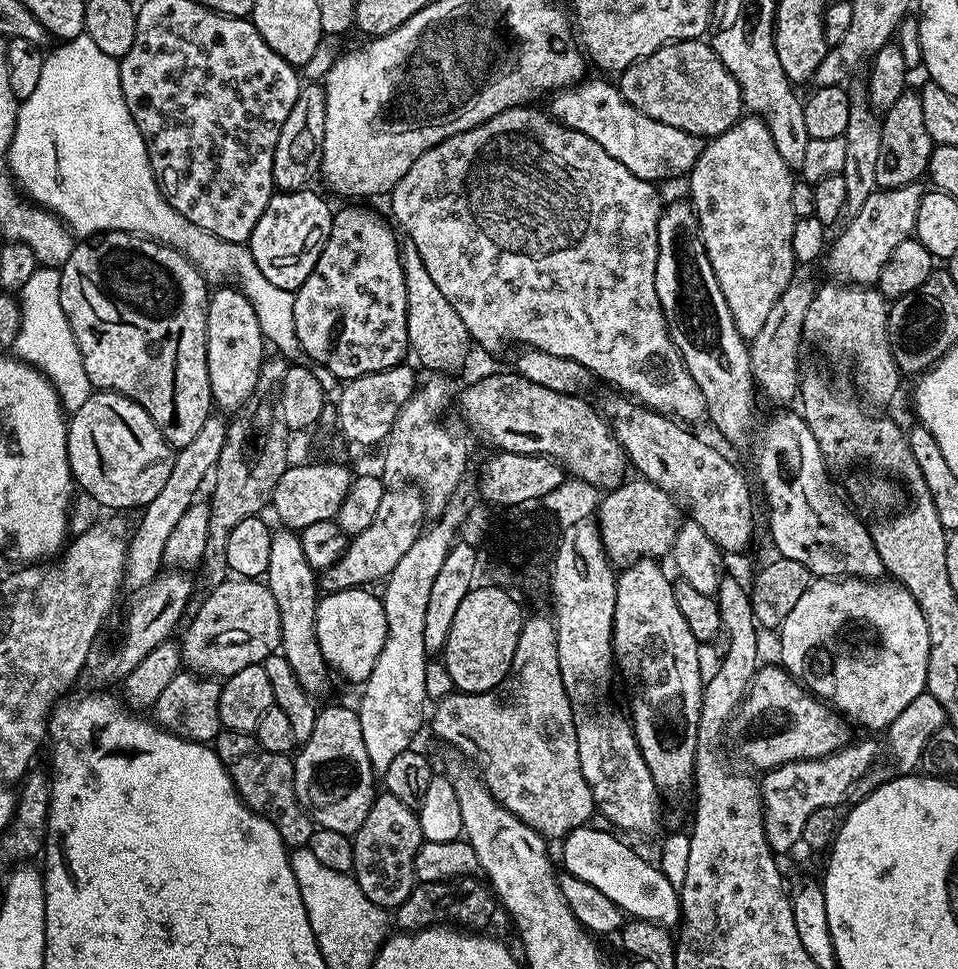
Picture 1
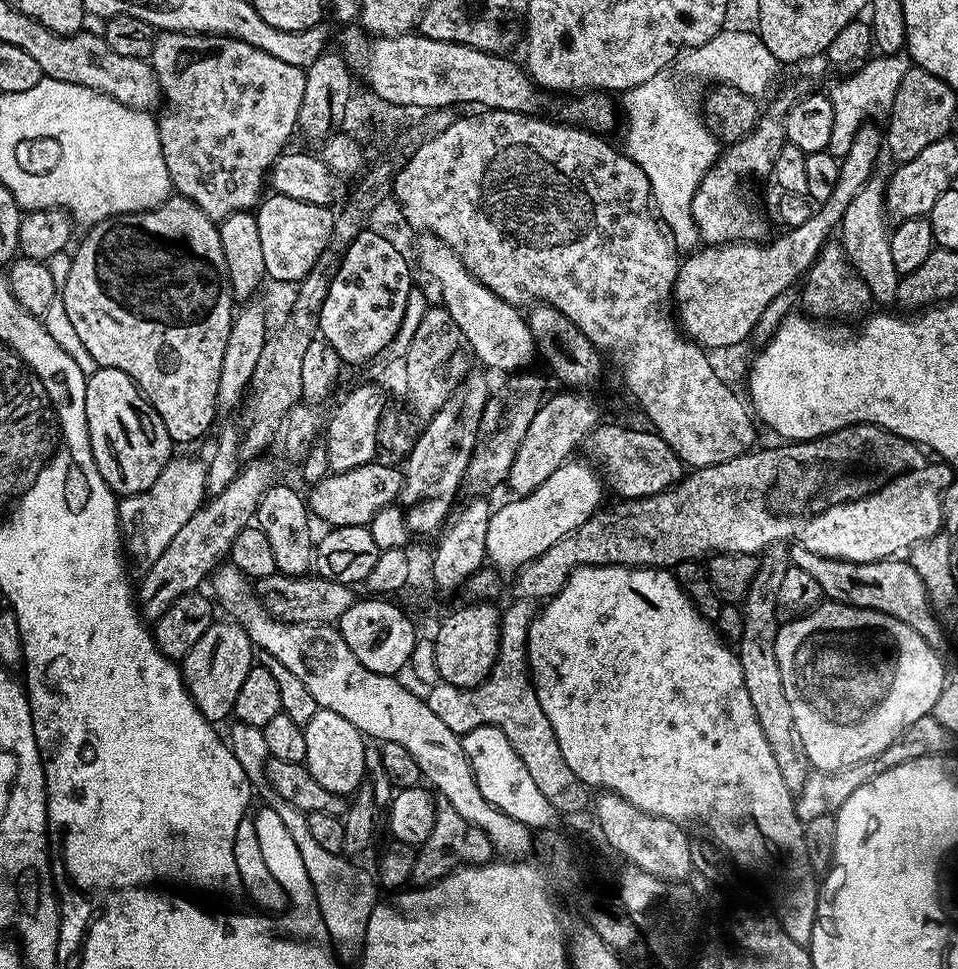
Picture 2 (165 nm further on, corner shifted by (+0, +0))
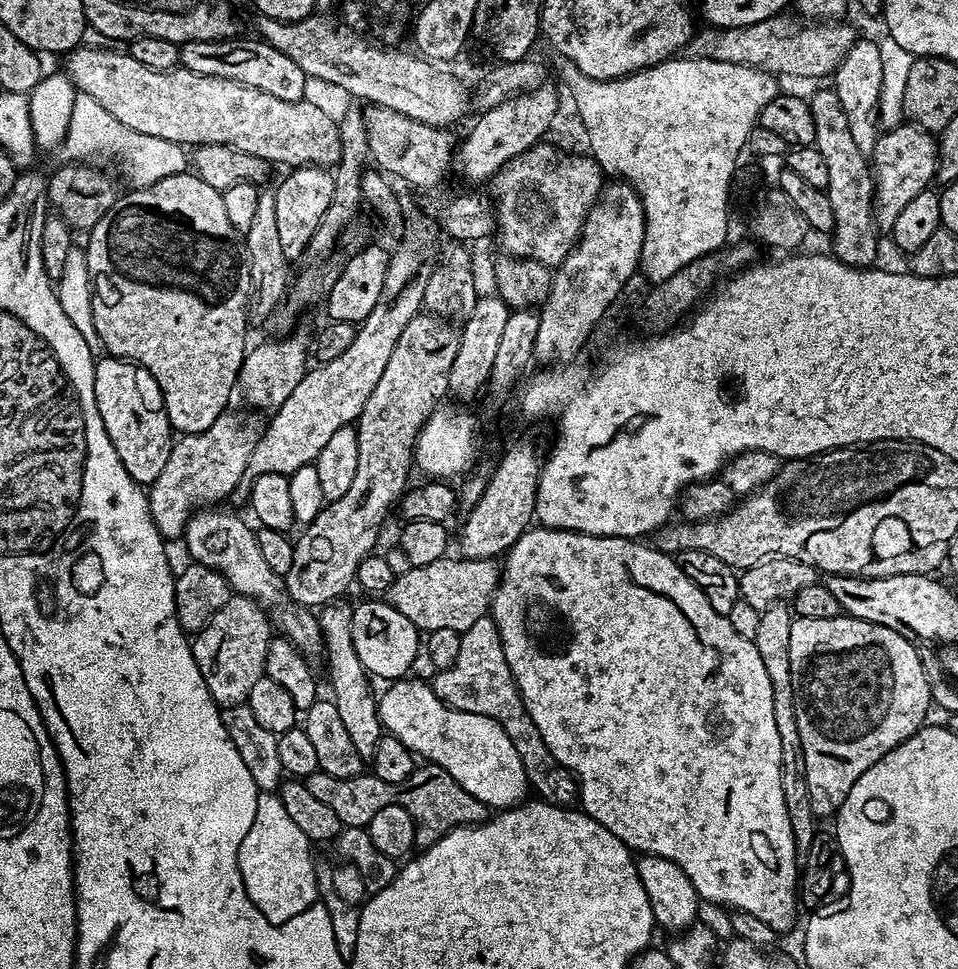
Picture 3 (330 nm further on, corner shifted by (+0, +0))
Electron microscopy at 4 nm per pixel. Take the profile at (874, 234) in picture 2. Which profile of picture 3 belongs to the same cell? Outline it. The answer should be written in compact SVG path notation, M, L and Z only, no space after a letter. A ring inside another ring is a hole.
M902 122L897 128L881 131L870 153L875 195L872 198L872 214L881 233L891 233L894 221L902 209L914 197L929 191L928 184L938 176L938 140L933 133L911 122Z

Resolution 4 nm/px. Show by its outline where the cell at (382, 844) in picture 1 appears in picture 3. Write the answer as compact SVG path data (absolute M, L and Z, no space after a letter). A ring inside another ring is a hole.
M341 598L333 600L331 604L323 605L319 609L318 619L320 622L320 633L324 639L323 659L328 660L328 680L332 683L332 693L330 699L334 706L338 706L338 715L342 717L345 729L354 746L358 750L358 754L365 762L370 762L374 758L374 746L378 746L378 742L386 734L383 722L379 718L379 706L377 697L373 694L372 688L368 685L370 681L370 673L362 666L362 658L358 658L358 650L354 650L354 630L352 629L352 609L351 603L347 604L347 599Z

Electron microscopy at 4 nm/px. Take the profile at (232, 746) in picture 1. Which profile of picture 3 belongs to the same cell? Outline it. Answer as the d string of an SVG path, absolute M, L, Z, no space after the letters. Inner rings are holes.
M429 762L421 763L414 770L414 774L406 778L406 782L397 784L382 782L382 778L371 774L334 778L322 771L310 774L306 777L306 783L314 798L319 798L324 805L330 806L330 810L334 810L334 814L338 814L344 828L365 827L364 808L375 810L388 804L404 807L406 813L413 819L415 847L420 850L434 846L434 842L450 834L450 830L465 828L471 824L483 824L490 816L490 809L482 802L478 802L474 794L462 790L462 786L458 786L458 782L454 782L454 778L450 778L450 774L442 766Z

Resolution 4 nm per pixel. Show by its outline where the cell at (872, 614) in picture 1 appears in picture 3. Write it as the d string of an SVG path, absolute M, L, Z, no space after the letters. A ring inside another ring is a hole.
M841 614L834 618L796 618L790 626L790 678L792 679L792 689L796 699L796 721L798 722L798 734L802 738L802 754L804 755L804 765L806 766L806 783L810 786L810 806L812 812L818 818L835 817L839 812L842 802L846 802L846 794L890 750L894 750L906 738L910 738L919 730L925 727L928 716L928 707L933 707L932 691L926 678L926 670L918 658L918 650L902 634L890 630L886 626L878 626L874 622L859 620L847 614Z

